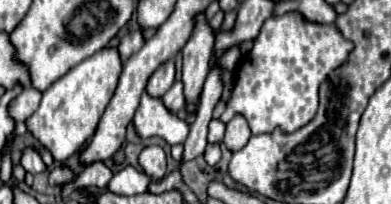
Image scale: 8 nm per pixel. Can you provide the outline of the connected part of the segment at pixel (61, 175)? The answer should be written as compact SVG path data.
M54 167L54 169L50 169L50 175L48 175L48 183L50 185L56 185L56 183L66 185L72 179L74 179L74 175L66 167Z

